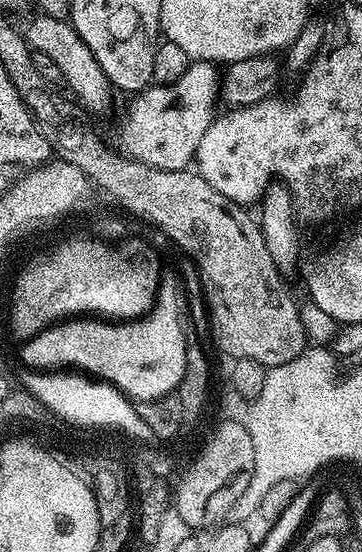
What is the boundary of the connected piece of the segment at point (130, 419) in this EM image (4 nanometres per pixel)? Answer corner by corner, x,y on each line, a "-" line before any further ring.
26,370
23,373
20,378
21,387
36,396
59,418
66,416
70,420
86,424
122,424
126,430
142,438
148,438
152,432
152,429
138,416
135,403
106,381
99,381
78,372
60,370
52,373

